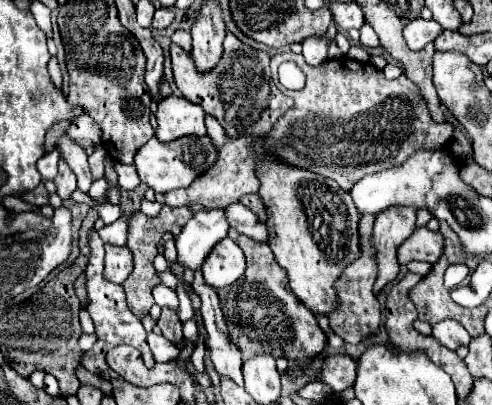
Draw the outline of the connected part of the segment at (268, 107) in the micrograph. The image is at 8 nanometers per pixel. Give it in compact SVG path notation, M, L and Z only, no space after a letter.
M226 32L224 56L208 74L198 74L196 66L192 64L192 56L176 44L170 46L170 56L174 82L182 96L194 104L200 104L206 112L216 116L228 136L248 132L264 138L268 134L268 128L272 128L272 124L294 106L294 100L284 96L276 84L272 84L272 78L268 76L268 54L256 52L250 46L242 44L232 32Z

